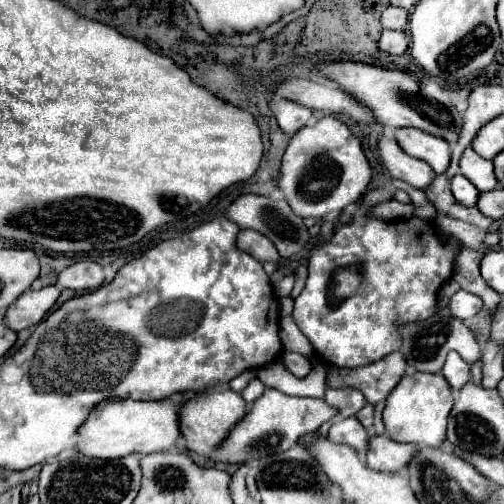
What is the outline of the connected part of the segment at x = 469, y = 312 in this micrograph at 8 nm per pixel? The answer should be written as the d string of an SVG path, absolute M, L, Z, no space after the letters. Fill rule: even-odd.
M457 291L451 301L449 301L449 309L451 309L451 315L457 317L457 319L463 319L463 321L469 321L473 317L479 315L479 311L483 309L483 301L481 297L469 293L469 291Z

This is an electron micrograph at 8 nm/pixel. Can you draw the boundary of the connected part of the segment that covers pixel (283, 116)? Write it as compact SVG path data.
M273 99L269 103L279 127L283 133L293 135L297 133L301 127L305 127L311 119L311 109L295 103L295 101L287 101L287 99Z

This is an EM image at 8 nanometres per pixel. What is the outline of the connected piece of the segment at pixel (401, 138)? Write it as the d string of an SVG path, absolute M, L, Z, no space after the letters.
M397 129L395 137L399 145L405 149L405 153L427 161L435 173L447 171L451 161L451 149L445 139L421 133L419 129Z

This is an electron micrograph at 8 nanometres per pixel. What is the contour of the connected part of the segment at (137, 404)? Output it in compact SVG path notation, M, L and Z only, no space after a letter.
M107 399L95 405L77 429L77 449L85 457L117 459L129 453L155 453L175 447L181 431L177 425L177 399L165 401L135 401L135 399Z

